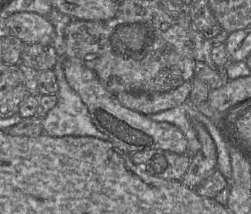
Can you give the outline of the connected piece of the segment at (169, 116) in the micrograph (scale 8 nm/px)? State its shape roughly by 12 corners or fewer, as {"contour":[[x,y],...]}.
{"contour":[[186,102],[148,115],[181,130],[188,142],[187,155],[194,156],[201,143],[193,127],[194,105]]}

